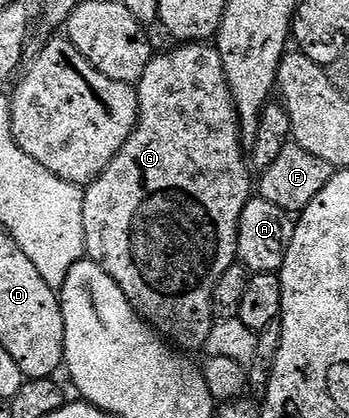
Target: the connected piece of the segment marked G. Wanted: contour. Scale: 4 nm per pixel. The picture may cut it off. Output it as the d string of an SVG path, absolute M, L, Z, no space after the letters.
M208 42L186 43L154 54L153 60L149 62L143 73L143 77L136 83L135 90L137 92L137 124L131 137L123 145L123 149L119 149L119 153L111 161L111 165L107 165L107 169L103 169L103 173L94 183L84 188L85 253L95 265L99 265L103 269L103 273L107 273L113 278L115 285L119 285L119 289L123 289L129 304L137 310L138 315L158 335L186 352L200 352L204 348L215 322L212 313L212 290L215 289L216 282L223 276L223 273L227 272L229 267L234 266L237 259L237 230L240 225L240 215L251 198L251 192L249 192L251 167L247 162L246 154L244 157L241 153L243 144L237 108L233 106L233 98L227 85L221 55L216 46L210 45Z

